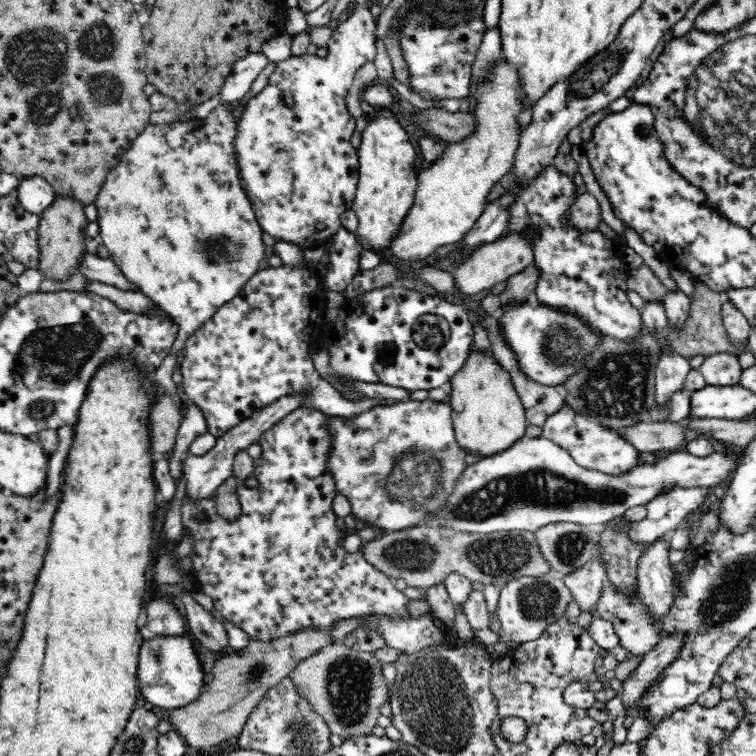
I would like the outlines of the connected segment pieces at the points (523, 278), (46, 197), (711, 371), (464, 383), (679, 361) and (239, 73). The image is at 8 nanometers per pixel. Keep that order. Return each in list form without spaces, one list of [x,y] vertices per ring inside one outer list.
[[[534,265],[527,266],[522,272],[510,276],[506,283],[506,290],[503,293],[503,302],[501,307],[508,306],[508,304],[514,304],[516,302],[528,302],[529,304],[537,303],[537,297],[535,296],[536,286],[538,286],[538,280],[540,280],[540,271],[538,267]]]
[[[40,176],[21,179],[16,191],[22,207],[38,215],[44,212],[57,196],[52,185]]]
[[[727,352],[706,356],[699,368],[705,382],[712,386],[738,385],[743,370],[738,357]]]
[[[472,346],[464,366],[450,379],[449,403],[456,443],[469,453],[492,456],[524,437],[528,425],[526,409],[510,378],[490,349],[478,351]]]
[[[666,349],[655,368],[655,403],[659,408],[671,401],[672,395],[682,390],[686,375],[693,368],[686,357]]]
[[[261,51],[248,54],[233,64],[233,71],[221,89],[222,104],[240,101],[251,90],[252,83],[269,64],[268,56]]]

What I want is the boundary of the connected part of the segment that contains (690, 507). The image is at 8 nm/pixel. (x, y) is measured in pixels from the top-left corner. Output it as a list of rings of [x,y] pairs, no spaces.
[[[697,486],[697,487],[670,487],[660,494],[656,495],[656,498],[652,498],[652,502],[645,504],[647,509],[647,516],[642,521],[630,521],[629,536],[633,539],[631,542],[639,544],[639,546],[646,546],[646,544],[652,544],[652,542],[669,536],[685,522],[685,518],[688,518],[690,514],[702,511],[701,507],[704,503],[708,503],[709,494],[713,492],[716,486]]]

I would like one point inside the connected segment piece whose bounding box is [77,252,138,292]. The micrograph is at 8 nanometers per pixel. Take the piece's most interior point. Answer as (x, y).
(103, 270)

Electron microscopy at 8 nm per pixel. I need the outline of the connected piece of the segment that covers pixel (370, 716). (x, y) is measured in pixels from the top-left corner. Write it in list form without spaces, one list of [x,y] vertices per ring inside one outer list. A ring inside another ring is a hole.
[[[341,645],[325,647],[316,654],[310,655],[298,663],[298,666],[289,674],[289,677],[296,685],[296,690],[303,696],[313,711],[324,719],[331,734],[338,734],[344,739],[356,735],[370,735],[371,730],[376,726],[380,714],[380,706],[388,701],[388,681],[382,675],[382,662],[373,652],[352,650]]]

